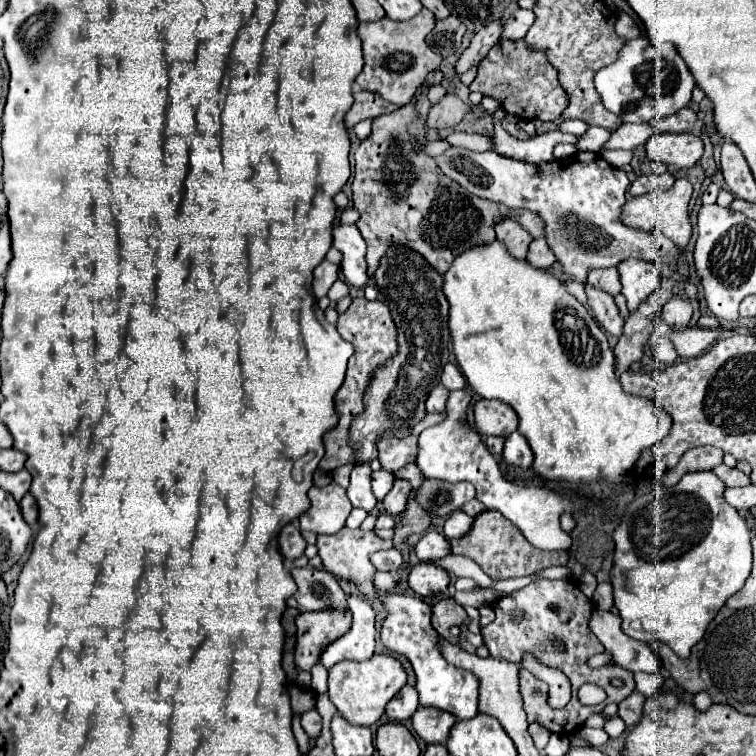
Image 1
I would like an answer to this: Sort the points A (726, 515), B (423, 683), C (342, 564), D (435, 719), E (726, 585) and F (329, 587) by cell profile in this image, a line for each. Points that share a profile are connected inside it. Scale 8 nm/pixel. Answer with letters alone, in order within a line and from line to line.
A E
B
C
D
F

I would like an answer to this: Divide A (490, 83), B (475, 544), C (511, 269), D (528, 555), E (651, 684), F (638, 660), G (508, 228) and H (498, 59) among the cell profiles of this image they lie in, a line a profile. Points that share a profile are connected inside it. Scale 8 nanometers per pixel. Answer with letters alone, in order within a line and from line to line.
A H
B D
C
E
F
G

